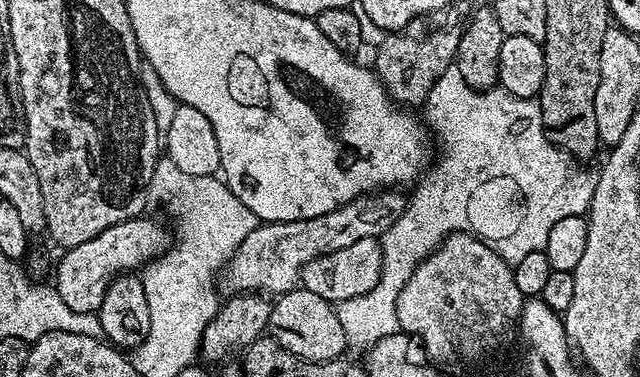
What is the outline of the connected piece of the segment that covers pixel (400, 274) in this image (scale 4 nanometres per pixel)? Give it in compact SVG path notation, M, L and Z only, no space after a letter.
M454 64L444 72L437 80L437 84L433 84L433 92L429 92L425 103L425 111L427 110L426 125L429 127L430 133L439 137L439 163L430 170L426 175L427 182L420 181L414 187L415 195L410 195L408 204L403 209L403 214L394 224L389 227L381 236L381 245L383 247L383 271L377 280L377 284L369 292L365 292L365 296L357 296L353 300L345 300L335 306L337 312L337 320L341 320L341 328L345 328L345 336L348 343L352 347L360 346L366 348L374 344L377 340L381 340L385 336L393 336L400 333L399 321L397 320L397 296L401 296L401 288L405 288L405 284L409 280L409 276L415 271L424 260L438 250L439 245L443 243L444 238L456 232L465 234L474 234L489 248L493 248L493 252L497 252L509 263L517 263L524 256L529 256L529 252L537 252L546 247L549 240L549 232L553 232L553 228L561 220L565 220L565 216L583 216L591 208L591 197L595 191L596 175L591 174L587 170L582 170L582 165L573 165L573 159L566 150L560 150L558 146L554 146L548 139L547 134L543 131L543 117L541 116L541 108L538 101L534 98L518 98L513 96L509 91L502 88L492 88L489 90L475 90L469 84L465 84L465 79L461 77L461 72Z

